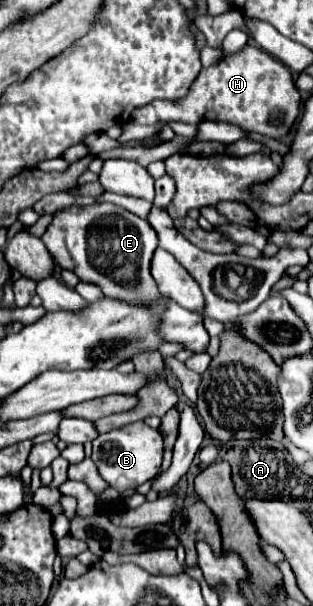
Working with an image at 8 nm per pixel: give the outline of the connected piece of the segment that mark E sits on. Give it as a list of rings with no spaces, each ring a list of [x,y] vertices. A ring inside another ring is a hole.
[[[108,202],[72,206],[54,212],[54,220],[44,232],[42,242],[60,268],[72,270],[82,282],[100,286],[106,298],[130,302],[132,306],[158,306],[158,302],[162,306],[162,294],[150,274],[150,260],[158,246],[158,236],[148,220]],[[88,224],[90,228],[86,228]]]

